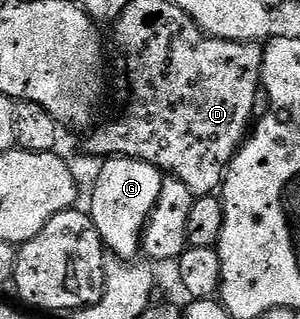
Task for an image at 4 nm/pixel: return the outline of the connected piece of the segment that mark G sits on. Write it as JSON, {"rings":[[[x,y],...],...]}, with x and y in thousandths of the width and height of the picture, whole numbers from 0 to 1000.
{"rings":[[[383,489],[347,505],[350,514],[323,539],[323,567],[310,577],[310,618],[297,627],[290,661],[310,687],[317,721],[330,721],[337,759],[380,806],[440,818],[443,799],[470,790],[470,734],[483,724],[483,702],[537,605],[537,567],[543,542],[527,527],[503,520],[473,502],[423,495],[420,489]]]}

